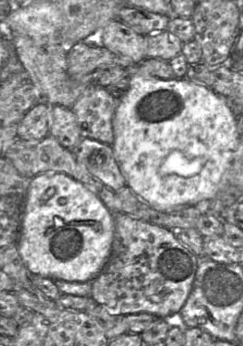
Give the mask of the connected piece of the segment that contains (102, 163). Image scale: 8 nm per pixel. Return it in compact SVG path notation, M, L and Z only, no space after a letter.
M83 138L80 143L71 150L76 160L87 171L105 186L117 191L126 186L126 179L121 172L111 145Z

